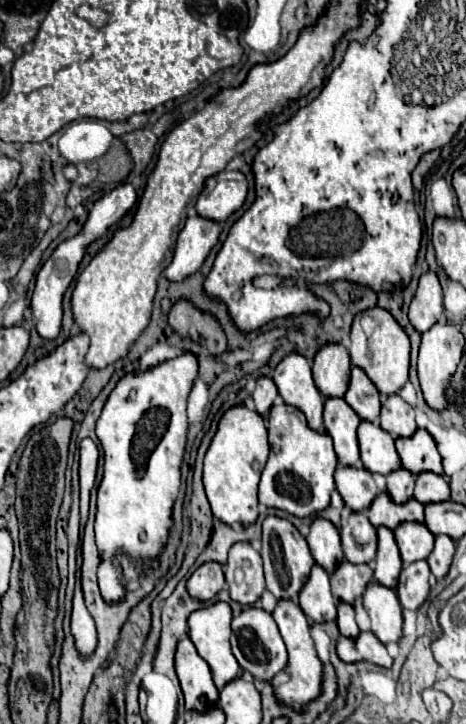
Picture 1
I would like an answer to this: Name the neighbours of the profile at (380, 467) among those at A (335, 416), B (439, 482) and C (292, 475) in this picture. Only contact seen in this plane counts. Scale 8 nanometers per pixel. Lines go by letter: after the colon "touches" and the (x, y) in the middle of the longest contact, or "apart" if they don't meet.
A: touches (358, 443)
B: apart
C: apart

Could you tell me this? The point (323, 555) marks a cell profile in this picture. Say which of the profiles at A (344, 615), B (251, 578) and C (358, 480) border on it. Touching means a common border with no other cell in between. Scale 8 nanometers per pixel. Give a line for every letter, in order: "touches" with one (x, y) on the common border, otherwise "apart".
A: apart
B: apart
C: apart

